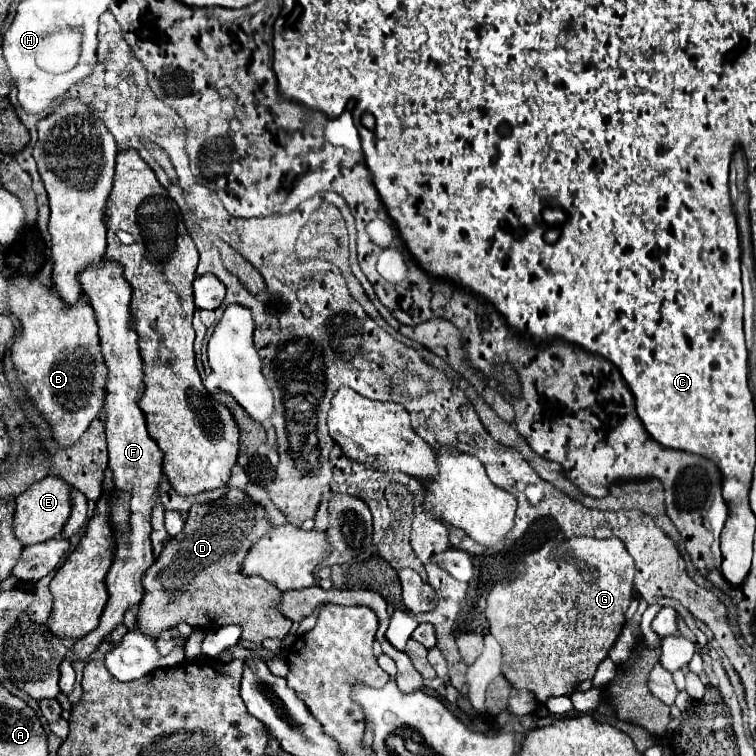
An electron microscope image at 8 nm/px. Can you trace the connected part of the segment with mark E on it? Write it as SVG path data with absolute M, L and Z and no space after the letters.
M48 475L46 479L34 483L30 489L26 489L16 499L16 513L14 513L14 533L24 545L34 545L48 541L56 535L60 535L64 523L70 517L72 511L72 485L68 485L62 477Z

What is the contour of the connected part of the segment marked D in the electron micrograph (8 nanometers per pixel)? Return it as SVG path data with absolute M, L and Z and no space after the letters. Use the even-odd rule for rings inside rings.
M230 489L226 495L216 499L214 503L194 503L188 511L188 519L184 525L184 531L176 535L160 553L160 557L154 561L154 565L144 573L142 585L144 585L144 597L138 609L138 629L148 637L158 637L162 631L176 627L180 621L186 621L192 627L222 627L236 623L242 627L242 639L252 643L262 643L264 639L284 639L292 627L292 621L288 621L278 609L278 597L280 591L268 583L266 579L260 579L258 575L244 575L240 573L240 567L244 563L246 551L256 543L256 539L264 537L272 529L272 523L264 511L262 505L252 501L244 491Z

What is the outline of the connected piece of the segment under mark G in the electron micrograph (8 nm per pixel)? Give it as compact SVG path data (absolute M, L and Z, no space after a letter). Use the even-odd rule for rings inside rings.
M572 537L572 539L564 539L564 541L548 541L542 549L530 553L524 559L524 571L510 583L496 583L490 593L488 593L488 605L486 605L486 619L490 623L490 633L494 635L494 639L502 645L502 675L510 681L510 685L514 689L528 689L530 693L534 693L538 703L546 703L546 699L556 697L556 695L566 695L574 685L592 679L596 673L596 667L600 665L602 659L608 657L610 647L616 643L626 619L624 613L632 601L632 579L634 579L634 559L630 557L630 553L626 551L624 543L616 537L612 539L594 539L594 537Z

